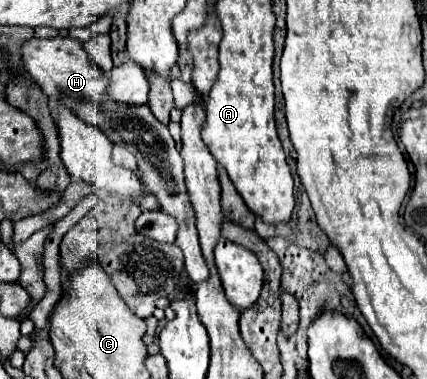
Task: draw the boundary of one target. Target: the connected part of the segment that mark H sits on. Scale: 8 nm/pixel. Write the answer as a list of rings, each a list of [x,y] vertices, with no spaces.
[[[60,35],[54,39],[34,37],[22,45],[22,57],[26,71],[50,99],[66,105],[82,121],[96,125],[96,129],[102,129],[114,145],[126,145],[126,149],[130,149],[130,153],[136,157],[142,185],[156,197],[156,201],[160,203],[160,211],[170,213],[180,225],[174,243],[184,253],[190,279],[194,283],[206,279],[210,271],[198,245],[194,209],[184,185],[184,165],[168,127],[154,117],[148,105],[118,105],[116,101],[110,101],[110,97],[106,97],[108,77],[102,73],[102,69],[98,69],[98,65],[94,65],[94,61],[90,61],[90,55],[78,39]]]

